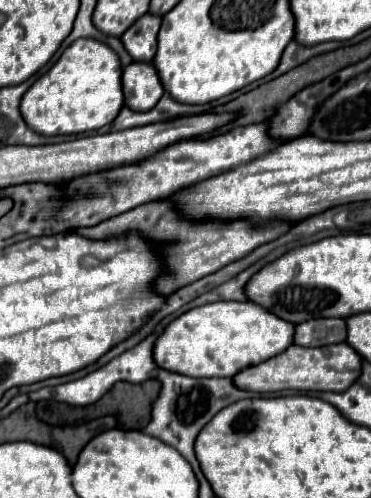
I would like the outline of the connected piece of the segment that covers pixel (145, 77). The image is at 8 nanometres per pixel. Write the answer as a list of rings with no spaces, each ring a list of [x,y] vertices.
[[[130,63],[122,73],[122,91],[124,105],[134,111],[152,109],[164,93],[152,63]]]

